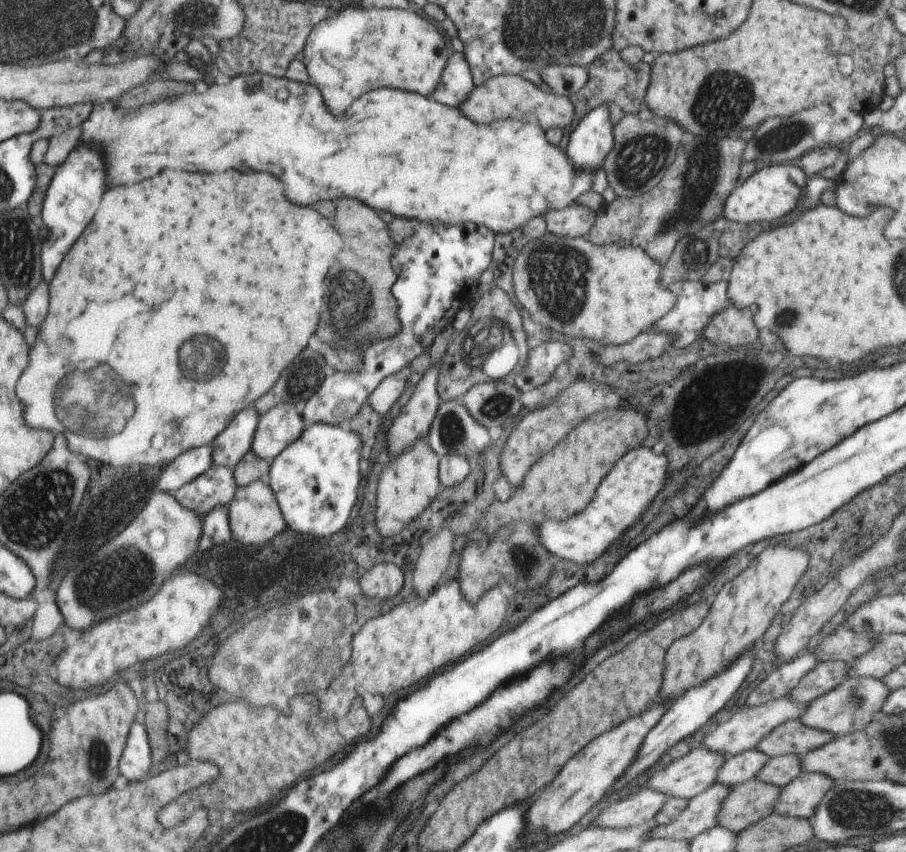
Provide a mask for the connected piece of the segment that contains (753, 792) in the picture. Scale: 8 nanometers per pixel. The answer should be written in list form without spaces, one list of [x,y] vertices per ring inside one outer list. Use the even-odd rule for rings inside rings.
[[[756,778],[735,785],[716,814],[716,824],[742,834],[758,820],[773,814],[774,802],[780,792],[782,787],[760,782]]]

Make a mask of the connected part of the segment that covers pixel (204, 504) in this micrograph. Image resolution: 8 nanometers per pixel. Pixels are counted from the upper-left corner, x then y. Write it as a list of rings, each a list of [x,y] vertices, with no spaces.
[[[210,467],[196,478],[181,486],[173,497],[202,520],[219,507],[228,507],[236,497],[239,486],[234,470],[228,467]]]

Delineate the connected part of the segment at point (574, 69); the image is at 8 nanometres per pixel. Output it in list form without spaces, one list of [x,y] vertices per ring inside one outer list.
[[[554,64],[544,68],[540,78],[552,88],[552,91],[564,97],[577,94],[588,83],[589,72],[582,66],[562,66]]]

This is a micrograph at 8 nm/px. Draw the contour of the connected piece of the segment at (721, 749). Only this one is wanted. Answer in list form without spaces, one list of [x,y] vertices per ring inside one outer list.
[[[789,696],[770,700],[760,706],[744,707],[738,715],[722,719],[716,730],[706,734],[701,747],[727,757],[736,756],[758,746],[760,740],[766,734],[770,734],[776,726],[780,726],[788,720],[799,720],[800,714],[804,714],[804,712],[806,712],[806,705],[796,704]]]

